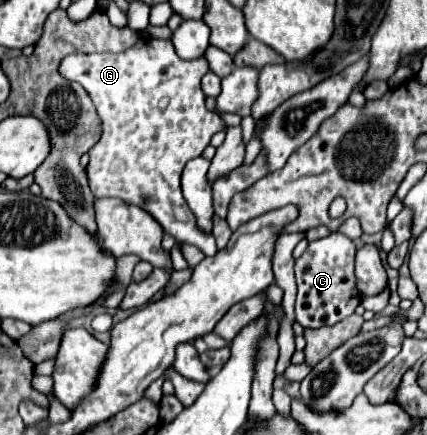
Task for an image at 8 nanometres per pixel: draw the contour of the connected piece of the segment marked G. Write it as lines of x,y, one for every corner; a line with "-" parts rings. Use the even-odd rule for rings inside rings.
141,39
135,47
123,53
73,53
63,59
61,73
63,77
81,83
91,95
97,113
103,121
101,139
89,149
89,165
87,177
89,187
95,197
119,197
131,205
141,207
165,229
165,233
173,235
179,243
189,243
199,247
205,255
215,255
215,237
203,229
199,229
197,219
185,205
181,195
181,171
185,163
193,157
199,157
203,149
209,145
211,135
225,129
225,123
219,115
207,111
205,95
201,91
201,77
209,71
209,63
205,57
185,61
175,53
171,41
163,39
-
175,209
183,209
187,221
179,221
175,217

